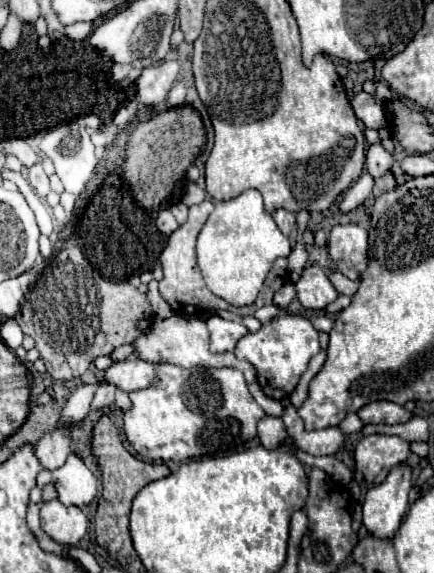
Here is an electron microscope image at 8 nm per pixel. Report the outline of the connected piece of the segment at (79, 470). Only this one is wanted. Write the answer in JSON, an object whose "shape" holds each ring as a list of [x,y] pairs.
{"shape":[[[69,455],[67,463],[55,471],[41,471],[37,475],[37,485],[45,487],[47,483],[55,483],[59,491],[59,499],[65,505],[89,505],[97,495],[97,479],[85,467],[83,459],[77,455]]]}

